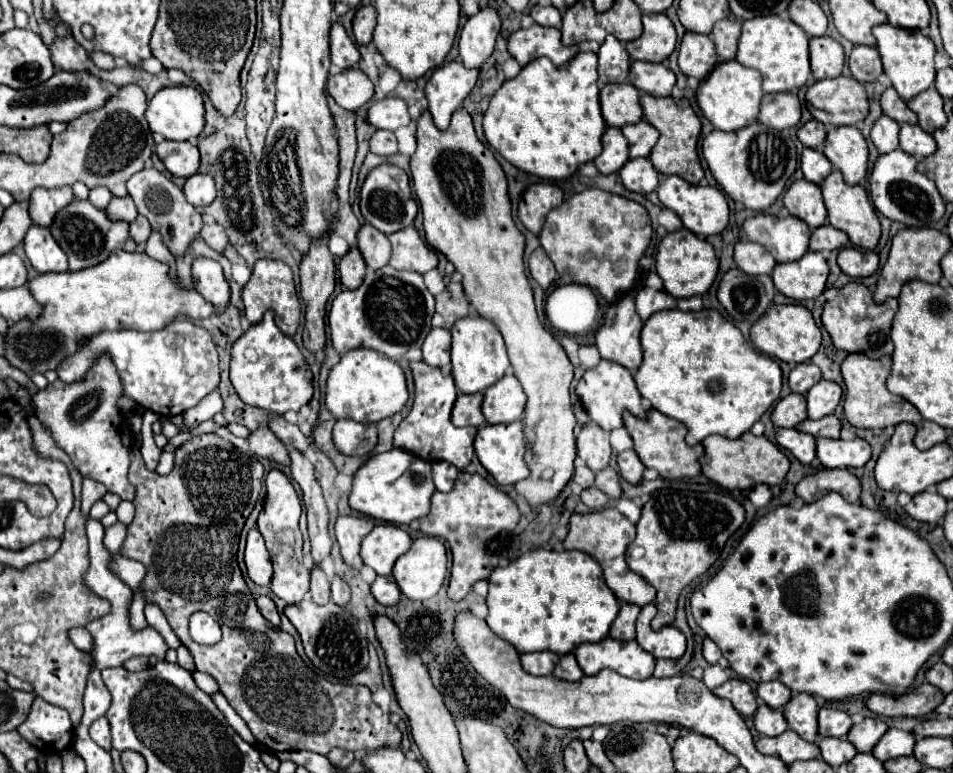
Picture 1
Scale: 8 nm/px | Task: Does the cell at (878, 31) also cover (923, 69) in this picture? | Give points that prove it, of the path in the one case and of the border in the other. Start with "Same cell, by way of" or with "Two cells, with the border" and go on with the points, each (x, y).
Same cell, by way of (916, 69)

